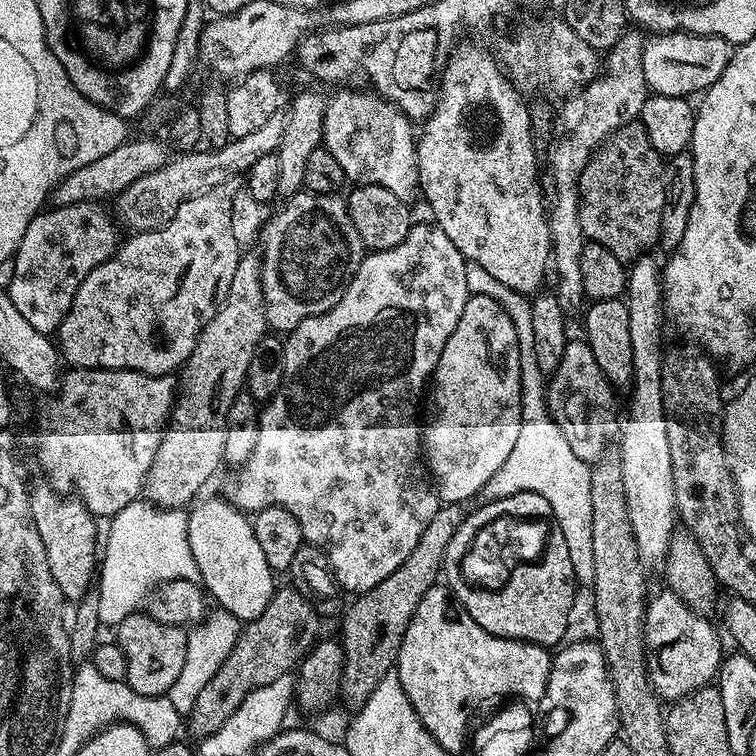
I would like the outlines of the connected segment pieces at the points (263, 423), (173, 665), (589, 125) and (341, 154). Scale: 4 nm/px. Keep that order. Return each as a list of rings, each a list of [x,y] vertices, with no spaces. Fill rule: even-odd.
[[[413,223],[412,229],[402,238],[398,246],[381,252],[369,251],[365,255],[356,277],[348,283],[348,289],[342,299],[334,307],[320,316],[306,318],[284,340],[284,387],[274,398],[263,405],[259,413],[258,440],[254,442],[254,450],[243,464],[239,465],[236,485],[232,488],[230,500],[235,507],[245,514],[255,514],[275,504],[279,508],[290,510],[294,518],[298,518],[298,526],[302,526],[305,541],[311,547],[319,548],[328,558],[328,564],[336,576],[336,583],[351,594],[359,594],[378,586],[382,578],[394,574],[406,558],[418,546],[418,538],[426,530],[426,526],[434,518],[434,514],[442,506],[436,489],[430,483],[425,461],[422,459],[422,424],[416,421],[416,403],[420,400],[420,391],[424,383],[429,383],[435,373],[436,363],[450,338],[454,334],[454,326],[458,326],[458,318],[462,318],[462,310],[470,295],[466,286],[466,261],[464,255],[446,238],[446,234],[435,223]]]
[[[137,610],[115,625],[114,640],[120,645],[126,660],[127,683],[138,694],[163,696],[174,686],[182,666],[186,663],[188,632],[179,624],[158,622],[147,611]]]
[[[626,30],[619,38],[613,48],[607,49],[606,55],[602,60],[602,71],[591,80],[589,84],[585,84],[583,88],[577,88],[575,92],[567,97],[568,100],[564,104],[564,114],[559,115],[558,124],[564,127],[564,133],[560,136],[560,141],[552,148],[552,153],[548,156],[548,165],[543,165],[542,171],[538,176],[538,192],[542,197],[544,211],[548,219],[548,230],[552,239],[552,254],[550,257],[551,267],[556,272],[557,280],[554,285],[556,297],[560,300],[560,307],[565,313],[572,314],[572,311],[579,306],[580,300],[585,299],[582,290],[582,250],[586,243],[586,237],[582,226],[578,222],[578,206],[580,205],[580,194],[578,185],[580,175],[586,166],[586,162],[591,158],[593,152],[608,139],[614,135],[622,126],[633,123],[639,117],[640,111],[644,103],[648,101],[650,89],[644,70],[642,68],[642,58],[644,57],[644,46],[646,36],[643,31],[632,32]]]
[[[340,90],[324,105],[323,147],[334,154],[345,177],[356,184],[386,186],[390,194],[398,194],[406,202],[418,192],[416,175],[417,137],[412,136],[413,121],[383,96],[368,92]]]

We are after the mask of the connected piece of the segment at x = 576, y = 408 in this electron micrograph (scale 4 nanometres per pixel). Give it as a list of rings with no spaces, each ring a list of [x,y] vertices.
[[[569,339],[562,362],[555,372],[546,380],[548,412],[554,418],[558,430],[570,442],[570,450],[578,454],[588,465],[593,465],[604,449],[609,447],[608,427],[612,424],[612,415],[616,412],[617,389],[609,382],[598,362],[594,362],[594,354],[583,339]]]

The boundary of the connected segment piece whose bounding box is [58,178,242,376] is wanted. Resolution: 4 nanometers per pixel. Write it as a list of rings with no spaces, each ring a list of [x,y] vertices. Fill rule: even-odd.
[[[229,178],[226,182],[182,202],[182,206],[178,206],[174,218],[170,218],[170,222],[166,222],[153,232],[138,232],[129,235],[129,240],[125,244],[123,241],[109,260],[97,264],[95,270],[82,282],[70,310],[60,322],[58,329],[59,355],[65,361],[68,359],[72,368],[123,368],[130,372],[144,372],[147,376],[167,376],[175,373],[184,365],[188,361],[188,355],[194,350],[200,331],[206,326],[206,322],[210,322],[210,318],[214,318],[216,309],[221,303],[222,294],[234,279],[234,269],[238,267],[242,255],[242,246],[238,242],[234,242],[234,234],[230,230],[230,206],[234,194],[241,191],[241,188],[242,184],[239,179]]]

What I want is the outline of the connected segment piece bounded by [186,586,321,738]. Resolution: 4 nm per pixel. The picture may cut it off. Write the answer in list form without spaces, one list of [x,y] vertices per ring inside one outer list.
[[[291,586],[285,588],[285,592],[277,591],[273,595],[258,618],[241,627],[240,637],[236,639],[226,662],[222,662],[214,678],[202,686],[202,694],[194,698],[194,706],[186,714],[186,732],[188,730],[190,735],[207,738],[222,731],[246,694],[289,675],[316,643],[321,617],[305,596]]]

